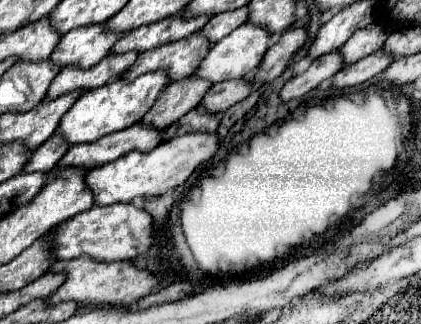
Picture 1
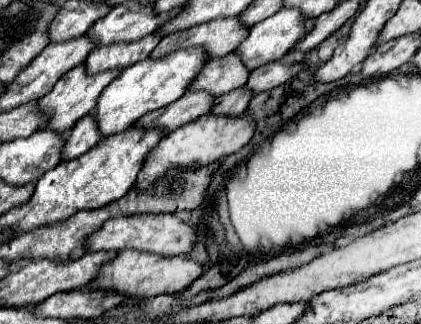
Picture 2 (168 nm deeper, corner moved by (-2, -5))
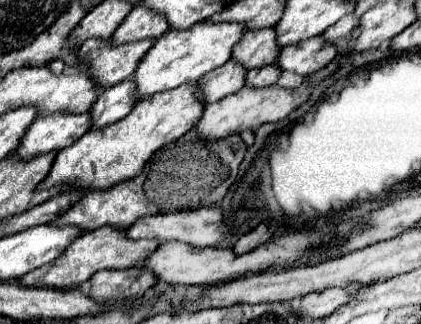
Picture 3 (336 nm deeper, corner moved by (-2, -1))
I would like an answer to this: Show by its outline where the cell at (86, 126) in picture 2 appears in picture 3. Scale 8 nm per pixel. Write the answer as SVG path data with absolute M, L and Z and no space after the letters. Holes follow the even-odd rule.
M127 79L121 81L119 85L113 85L111 89L105 89L95 105L91 107L91 117L93 117L93 129L107 127L121 117L129 115L129 111L135 107L135 81Z

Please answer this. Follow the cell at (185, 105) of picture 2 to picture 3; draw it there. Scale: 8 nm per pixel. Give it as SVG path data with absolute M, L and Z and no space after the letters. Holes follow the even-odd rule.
M229 59L225 65L215 67L215 71L209 71L199 79L199 97L203 97L205 103L221 101L245 85L245 75L247 71L243 65Z

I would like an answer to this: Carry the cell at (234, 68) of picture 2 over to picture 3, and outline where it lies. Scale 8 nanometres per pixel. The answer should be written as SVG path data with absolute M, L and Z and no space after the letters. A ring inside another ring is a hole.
M263 27L263 29L251 29L243 35L243 39L233 49L233 59L241 61L245 69L263 67L275 63L275 57L279 57L281 45L277 45L275 27Z

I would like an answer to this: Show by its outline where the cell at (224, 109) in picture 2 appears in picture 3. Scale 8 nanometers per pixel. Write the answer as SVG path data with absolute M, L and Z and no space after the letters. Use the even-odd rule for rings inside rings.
M271 63L271 65L259 67L259 69L251 69L247 73L247 83L245 85L249 85L249 87L269 87L269 85L277 83L279 75L281 75L279 65Z

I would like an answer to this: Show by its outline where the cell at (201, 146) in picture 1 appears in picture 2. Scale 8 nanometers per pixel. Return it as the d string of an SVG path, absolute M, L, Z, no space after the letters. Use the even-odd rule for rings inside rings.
M203 115L197 121L191 121L189 125L179 127L177 131L165 135L157 147L145 157L145 163L137 175L135 189L145 191L159 179L165 179L169 169L199 169L207 167L215 161L221 161L223 157L239 151L243 145L249 143L253 137L253 119L247 115L239 117L215 117L215 115Z

